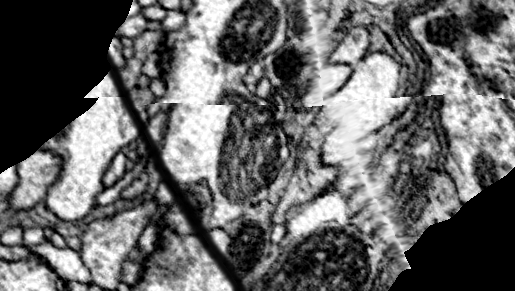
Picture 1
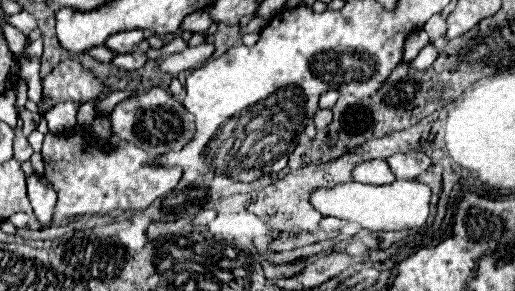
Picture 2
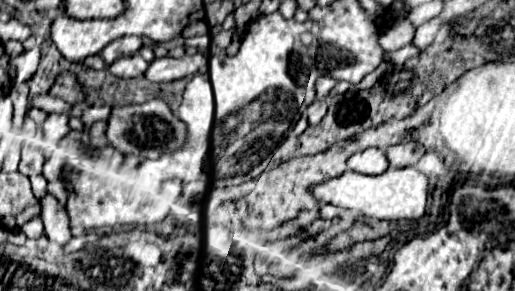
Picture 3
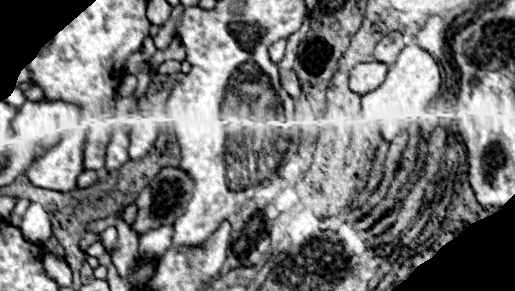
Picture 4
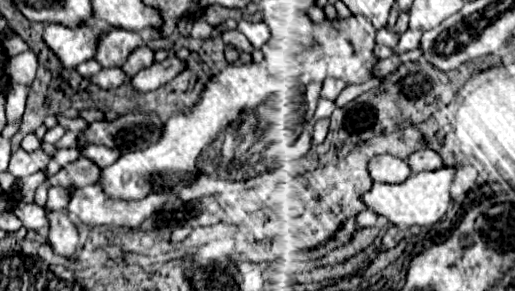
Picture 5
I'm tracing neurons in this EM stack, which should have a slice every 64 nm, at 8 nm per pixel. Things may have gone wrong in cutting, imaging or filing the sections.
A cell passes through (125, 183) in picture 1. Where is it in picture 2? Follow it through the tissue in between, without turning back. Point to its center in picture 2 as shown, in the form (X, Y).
(103, 53)

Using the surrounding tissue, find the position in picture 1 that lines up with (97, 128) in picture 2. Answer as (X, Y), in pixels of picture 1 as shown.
(164, 251)

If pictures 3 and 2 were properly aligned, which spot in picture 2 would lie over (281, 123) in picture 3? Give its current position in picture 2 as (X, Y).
(296, 117)

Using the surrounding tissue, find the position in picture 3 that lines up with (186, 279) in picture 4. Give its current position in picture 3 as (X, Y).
(115, 212)

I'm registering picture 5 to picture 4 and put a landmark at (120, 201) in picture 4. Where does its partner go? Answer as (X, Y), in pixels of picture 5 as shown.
(104, 104)

